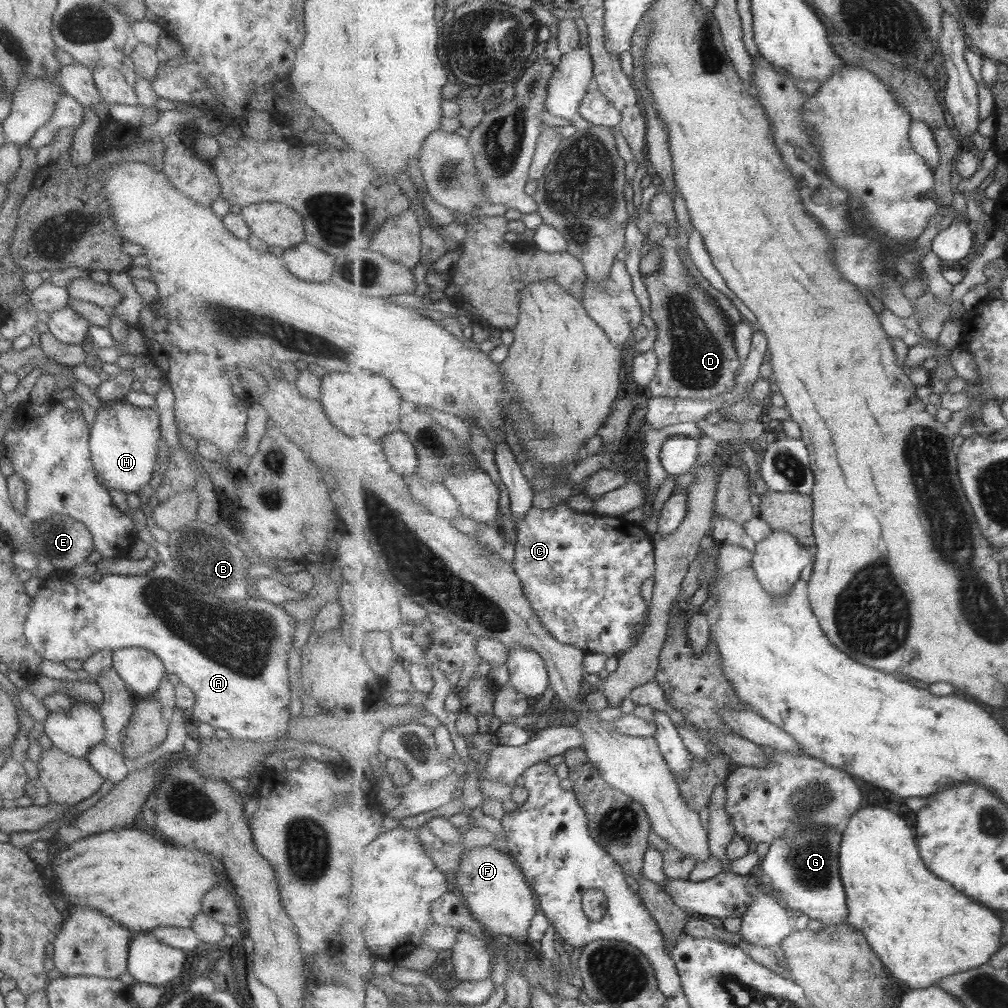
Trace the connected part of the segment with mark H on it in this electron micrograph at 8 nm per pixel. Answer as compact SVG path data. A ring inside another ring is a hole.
M126 400L115 403L110 410L101 408L96 414L94 427L89 434L90 458L96 476L101 476L105 480L102 484L106 488L116 488L126 494L137 492L152 480L160 438L158 410L139 408Z

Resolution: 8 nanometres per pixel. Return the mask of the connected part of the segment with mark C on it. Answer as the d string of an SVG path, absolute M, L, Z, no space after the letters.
M564 502L549 509L533 508L520 521L514 566L526 594L546 628L560 641L589 653L621 657L638 642L636 629L649 621L650 606L642 594L648 578L656 576L655 537L643 524L624 517L599 516L578 511Z

